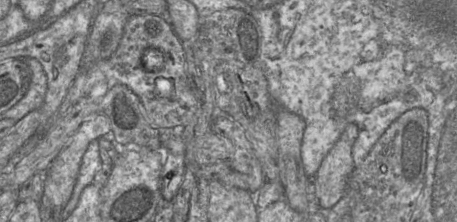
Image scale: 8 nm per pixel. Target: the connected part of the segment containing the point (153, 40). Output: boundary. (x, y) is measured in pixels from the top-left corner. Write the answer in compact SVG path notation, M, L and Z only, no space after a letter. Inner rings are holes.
M165 16L129 17L115 53L82 69L69 88L66 101L68 104L75 104L87 96L102 97L117 84L125 85L140 98L147 119L158 129L184 128L198 109L197 99L187 76L184 46ZM147 48L159 49L164 55L164 64L158 71L147 71L142 64L142 54Z

